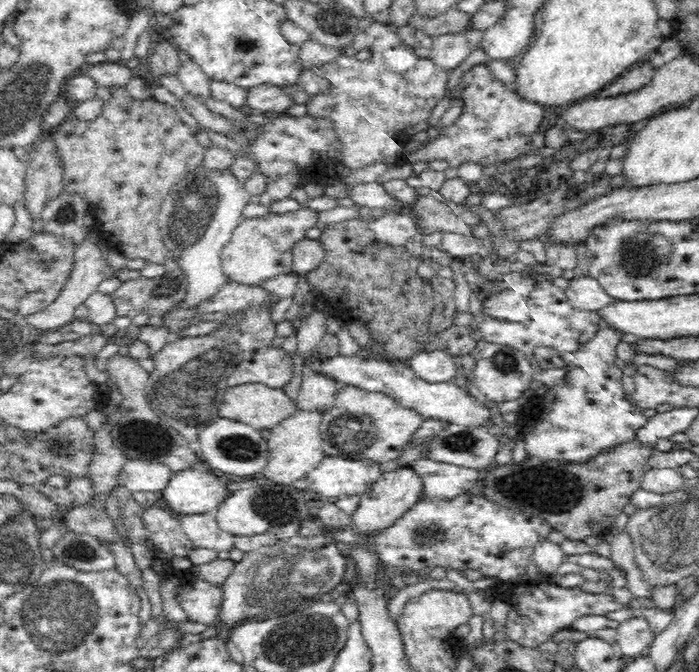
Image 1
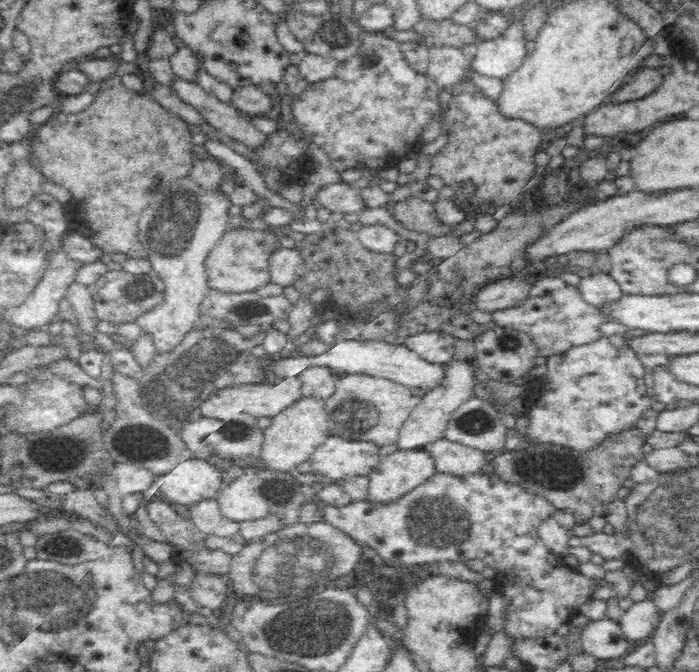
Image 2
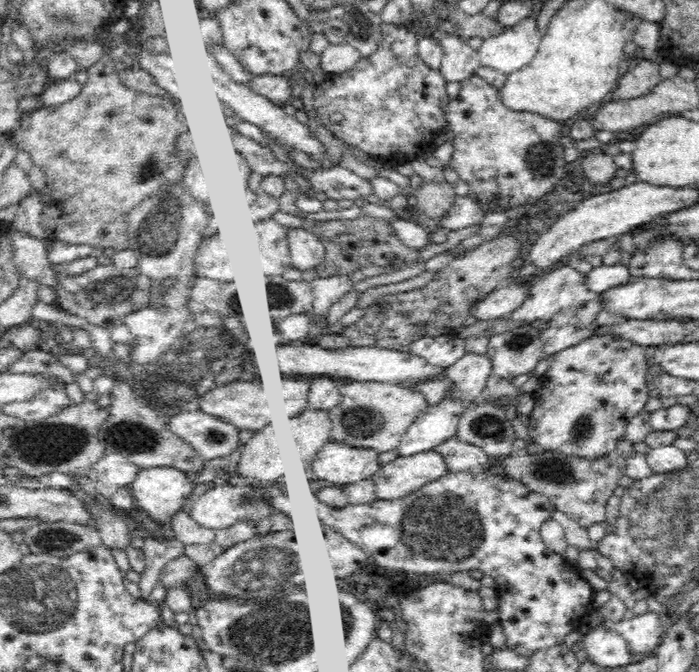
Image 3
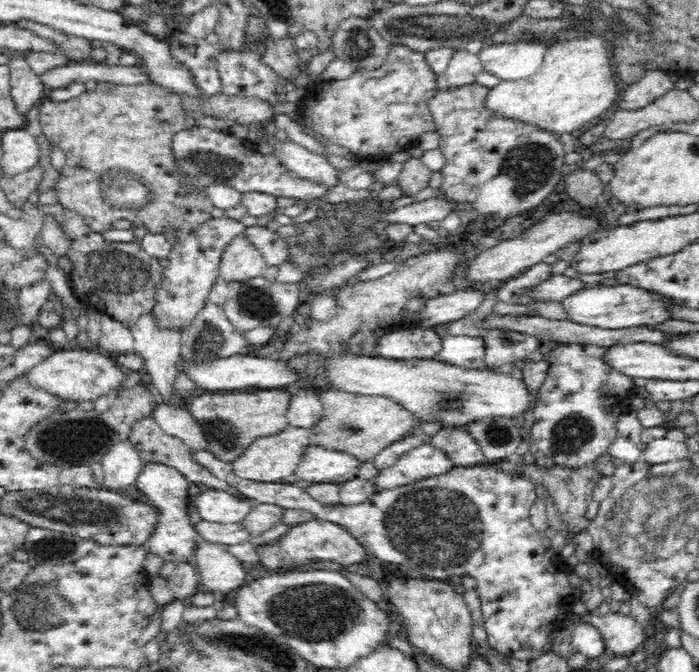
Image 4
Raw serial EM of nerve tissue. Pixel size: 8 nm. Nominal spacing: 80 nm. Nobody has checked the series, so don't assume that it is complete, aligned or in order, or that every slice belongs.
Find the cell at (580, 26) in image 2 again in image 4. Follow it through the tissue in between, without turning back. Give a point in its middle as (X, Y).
(575, 86)

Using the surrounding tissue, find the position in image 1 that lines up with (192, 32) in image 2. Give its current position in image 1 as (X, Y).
(194, 33)

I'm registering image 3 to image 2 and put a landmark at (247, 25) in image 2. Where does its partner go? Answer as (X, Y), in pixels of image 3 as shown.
(274, 13)

